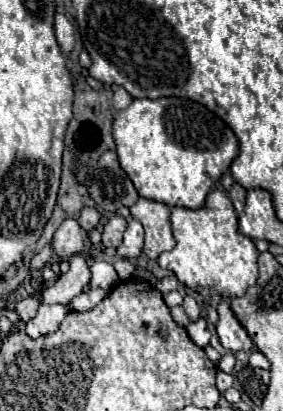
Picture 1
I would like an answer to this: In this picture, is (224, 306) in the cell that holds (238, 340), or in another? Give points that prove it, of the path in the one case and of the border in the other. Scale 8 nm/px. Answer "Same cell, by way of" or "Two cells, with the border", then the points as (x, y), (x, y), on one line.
Same cell, by way of (232, 341)

